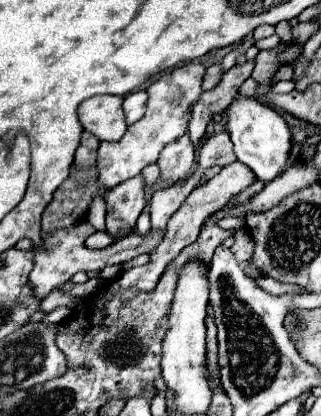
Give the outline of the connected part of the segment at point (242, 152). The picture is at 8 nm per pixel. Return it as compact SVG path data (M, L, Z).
M242 94L234 96L224 116L226 116L226 130L234 144L236 158L248 168L252 168L258 180L264 180L264 182L274 180L282 170L282 166L288 162L288 154L290 154L288 150L292 146L286 120L272 106L262 104L258 98L248 98Z

